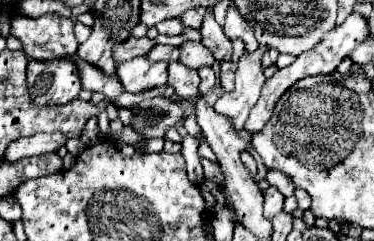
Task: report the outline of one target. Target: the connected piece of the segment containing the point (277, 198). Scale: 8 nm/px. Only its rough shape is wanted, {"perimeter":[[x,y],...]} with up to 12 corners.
{"perimeter":[[269,186],[263,192],[263,216],[273,220],[283,210],[283,194]]}

